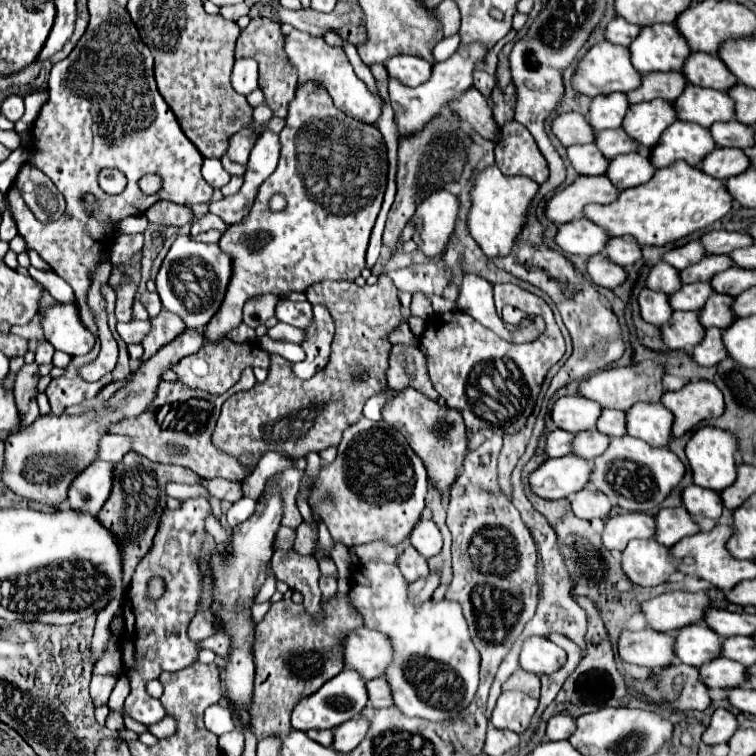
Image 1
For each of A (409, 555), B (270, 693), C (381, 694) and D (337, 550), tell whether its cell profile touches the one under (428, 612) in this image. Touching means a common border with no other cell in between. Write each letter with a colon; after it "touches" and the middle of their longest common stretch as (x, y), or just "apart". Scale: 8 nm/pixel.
A: touches (402, 574)
B: touches (355, 610)
C: touches (389, 689)
D: touches (349, 579)

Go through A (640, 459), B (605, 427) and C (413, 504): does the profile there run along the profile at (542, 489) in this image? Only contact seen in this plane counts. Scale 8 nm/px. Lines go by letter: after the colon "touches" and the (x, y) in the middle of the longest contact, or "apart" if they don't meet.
A: touches (591, 472)
B: apart
C: apart

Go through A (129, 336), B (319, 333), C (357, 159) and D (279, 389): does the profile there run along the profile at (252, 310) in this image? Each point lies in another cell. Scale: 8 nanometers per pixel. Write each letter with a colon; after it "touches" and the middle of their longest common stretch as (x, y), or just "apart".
A: apart
B: apart
C: touches (257, 296)
D: apart

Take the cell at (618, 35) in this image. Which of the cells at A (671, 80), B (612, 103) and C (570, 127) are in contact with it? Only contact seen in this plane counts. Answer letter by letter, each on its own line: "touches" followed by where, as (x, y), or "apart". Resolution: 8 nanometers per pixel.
A: apart
B: apart
C: apart

